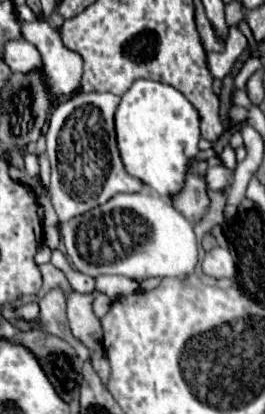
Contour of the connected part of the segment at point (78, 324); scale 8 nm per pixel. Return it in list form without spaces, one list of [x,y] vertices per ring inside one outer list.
[[[70,289],[66,293],[66,311],[72,335],[80,339],[90,351],[102,349],[102,327],[98,317],[92,313],[92,301],[98,295],[98,289],[94,289],[92,293],[78,293]]]

